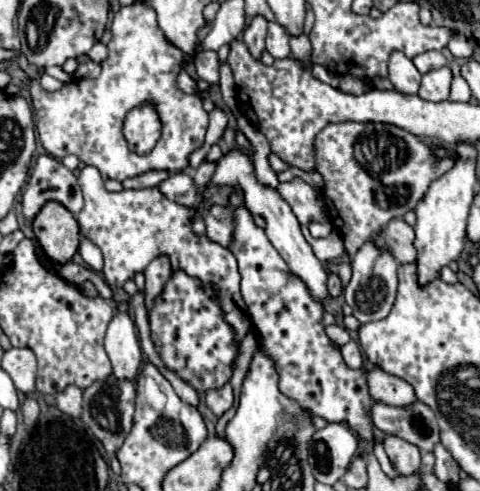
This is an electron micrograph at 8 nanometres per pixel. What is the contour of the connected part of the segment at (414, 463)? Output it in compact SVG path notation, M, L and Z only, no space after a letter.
M387 435L383 445L391 463L401 475L413 475L419 471L421 453L417 445L411 445L409 441L403 441L401 437L395 437L395 435Z

